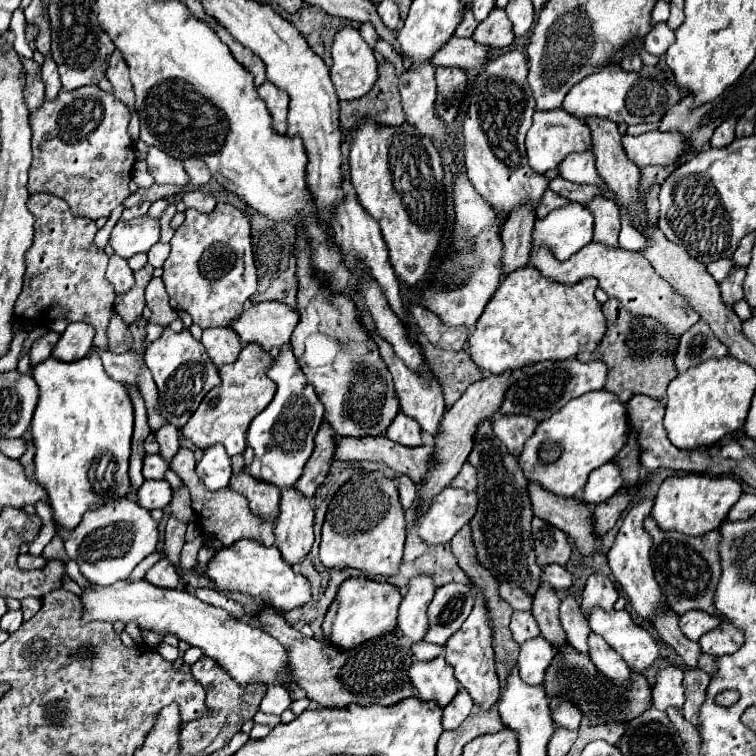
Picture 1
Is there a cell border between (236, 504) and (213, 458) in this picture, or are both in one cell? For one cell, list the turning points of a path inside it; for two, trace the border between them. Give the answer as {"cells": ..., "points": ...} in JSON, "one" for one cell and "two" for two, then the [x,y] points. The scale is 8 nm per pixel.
{"cells":"two","points":[[197,464],[196,472],[198,473],[198,476],[202,479],[202,482],[210,490],[222,491],[222,488],[229,487]]}

